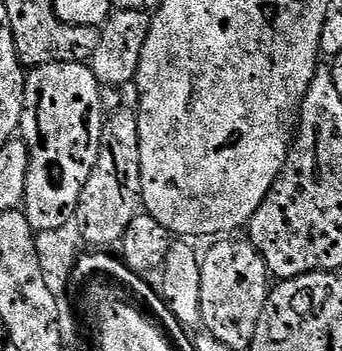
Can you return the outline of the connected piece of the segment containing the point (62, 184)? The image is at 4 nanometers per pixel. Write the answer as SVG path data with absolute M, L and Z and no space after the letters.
M86 63L41 65L26 73L19 132L29 150L29 174L22 210L36 233L63 226L79 211L81 190L93 174L103 137L105 111L99 91L99 79Z

